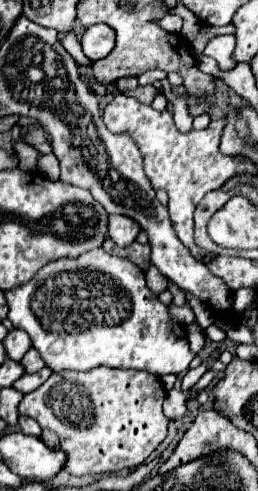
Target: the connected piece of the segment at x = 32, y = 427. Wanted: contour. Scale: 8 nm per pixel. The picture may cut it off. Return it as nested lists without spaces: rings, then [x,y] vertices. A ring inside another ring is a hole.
[[[20,417],[18,423],[20,423],[22,433],[34,435],[34,437],[40,437],[40,435],[42,435],[42,429],[40,429],[40,425],[38,425],[34,419],[30,419],[30,417]]]

